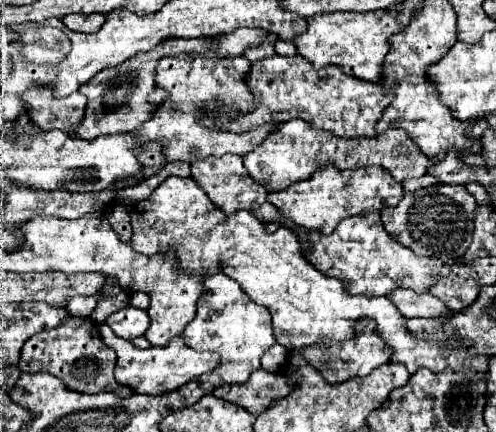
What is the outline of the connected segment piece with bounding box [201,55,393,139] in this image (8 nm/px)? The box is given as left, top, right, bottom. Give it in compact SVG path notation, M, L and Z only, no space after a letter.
M273 55L261 61L255 61L251 63L251 69L245 81L249 89L253 91L253 95L259 97L259 103L253 107L253 111L247 115L239 115L235 119L203 117L201 121L205 127L209 129L217 127L221 131L231 131L231 133L247 133L271 121L281 125L291 119L303 119L317 129L333 133L335 137L343 137L343 139L373 137L375 123L379 121L383 109L393 99L381 89L379 83L365 83L345 73L337 73L333 77L321 77L319 71L313 69L309 61L301 59L301 55L293 55L293 57Z

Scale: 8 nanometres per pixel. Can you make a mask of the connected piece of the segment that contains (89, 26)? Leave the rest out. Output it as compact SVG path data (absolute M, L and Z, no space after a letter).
M91 13L91 15L67 15L61 21L71 31L93 33L93 31L97 31L101 27L101 23L105 21L105 15L99 15L99 13Z

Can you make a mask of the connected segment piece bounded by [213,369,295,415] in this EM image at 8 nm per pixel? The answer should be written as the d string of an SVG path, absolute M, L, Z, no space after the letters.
M259 369L249 377L249 381L245 385L217 387L217 391L213 391L213 395L243 407L245 411L249 411L253 415L259 415L273 401L287 397L287 393L293 391L293 387L295 387L295 379L291 379L289 375L269 373L265 369Z

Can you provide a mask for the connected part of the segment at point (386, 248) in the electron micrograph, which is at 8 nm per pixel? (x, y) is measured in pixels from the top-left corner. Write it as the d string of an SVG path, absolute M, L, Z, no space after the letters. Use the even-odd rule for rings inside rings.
M365 213L343 219L331 235L323 235L317 243L313 239L313 251L311 231L305 231L301 245L303 251L307 251L307 261L323 275L339 279L349 295L377 297L387 295L397 287L425 293L429 291L429 283L433 283L431 275L443 267L439 259L413 255L413 251L393 241L393 237L389 237L389 233L385 231L379 213Z

